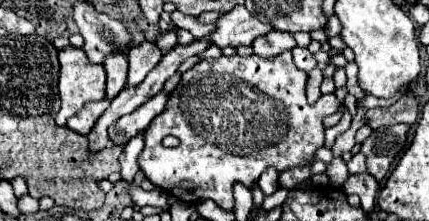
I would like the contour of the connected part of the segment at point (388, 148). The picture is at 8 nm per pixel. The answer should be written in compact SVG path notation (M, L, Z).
M395 124L389 128L373 130L371 136L361 144L361 152L367 156L367 172L379 182L401 154L407 144L409 124Z

